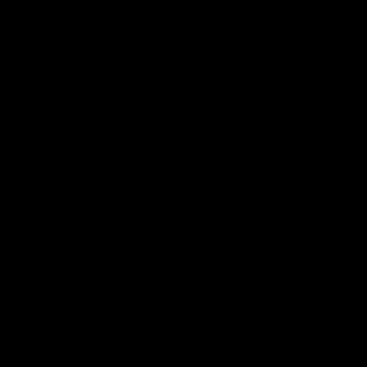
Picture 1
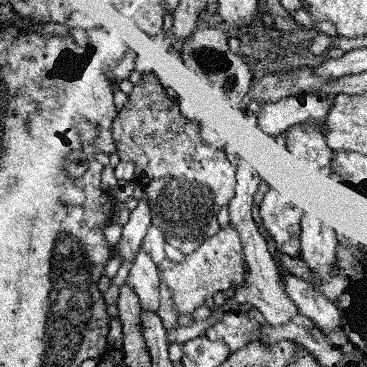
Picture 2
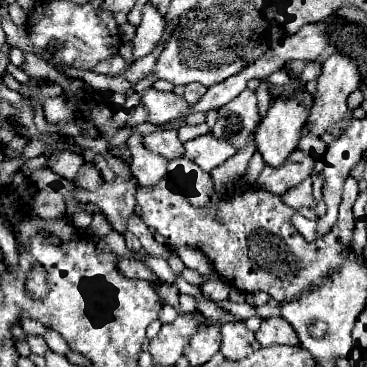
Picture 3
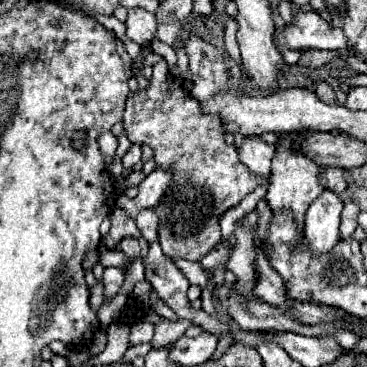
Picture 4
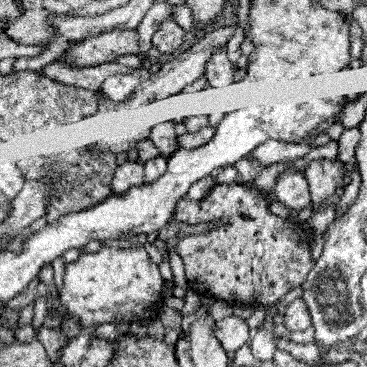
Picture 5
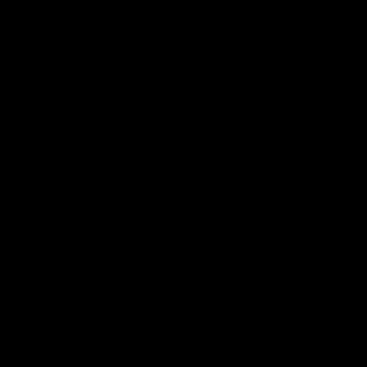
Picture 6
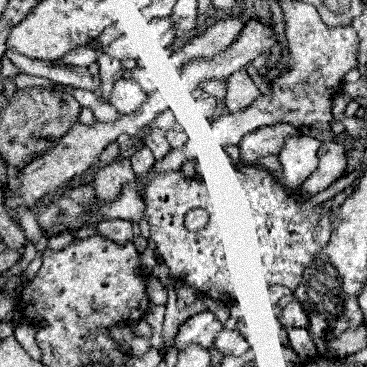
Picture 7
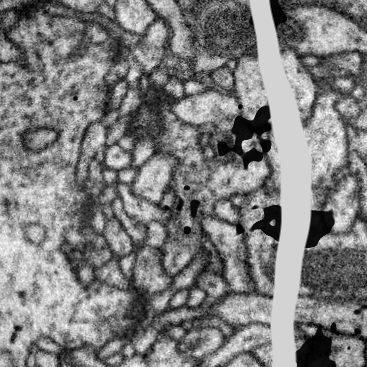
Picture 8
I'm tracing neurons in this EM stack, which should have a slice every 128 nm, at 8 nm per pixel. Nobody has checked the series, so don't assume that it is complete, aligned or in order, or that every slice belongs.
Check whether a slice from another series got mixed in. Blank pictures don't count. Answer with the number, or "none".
none

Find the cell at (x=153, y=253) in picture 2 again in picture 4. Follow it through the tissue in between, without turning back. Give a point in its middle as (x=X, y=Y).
(x=148, y=222)

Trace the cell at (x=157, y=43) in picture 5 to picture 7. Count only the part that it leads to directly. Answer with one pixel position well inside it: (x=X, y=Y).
(x=184, y=13)

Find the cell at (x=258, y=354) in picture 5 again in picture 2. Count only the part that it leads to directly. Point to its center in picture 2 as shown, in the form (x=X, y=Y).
(x=200, y=355)

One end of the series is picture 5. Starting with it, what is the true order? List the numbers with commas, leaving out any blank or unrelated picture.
5, 7, 3, 8, 4, 2

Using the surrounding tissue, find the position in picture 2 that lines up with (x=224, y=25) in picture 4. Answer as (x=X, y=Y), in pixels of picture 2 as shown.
(x=208, y=9)

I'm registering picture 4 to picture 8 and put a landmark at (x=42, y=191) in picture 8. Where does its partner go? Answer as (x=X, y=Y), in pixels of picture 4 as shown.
(x=58, y=189)

